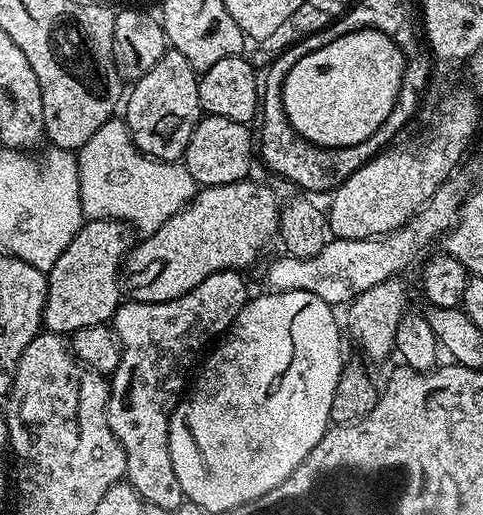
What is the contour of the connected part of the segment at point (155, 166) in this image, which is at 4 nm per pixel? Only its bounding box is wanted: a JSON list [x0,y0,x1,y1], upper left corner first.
[76,121,200,236]

